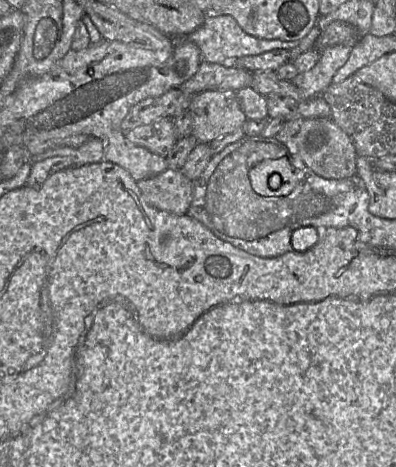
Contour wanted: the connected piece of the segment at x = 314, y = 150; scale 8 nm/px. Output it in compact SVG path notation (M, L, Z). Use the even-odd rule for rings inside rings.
M298 118L289 121L276 136L291 153L298 153L304 163L325 179L347 179L357 175L357 152L351 138L331 118Z

